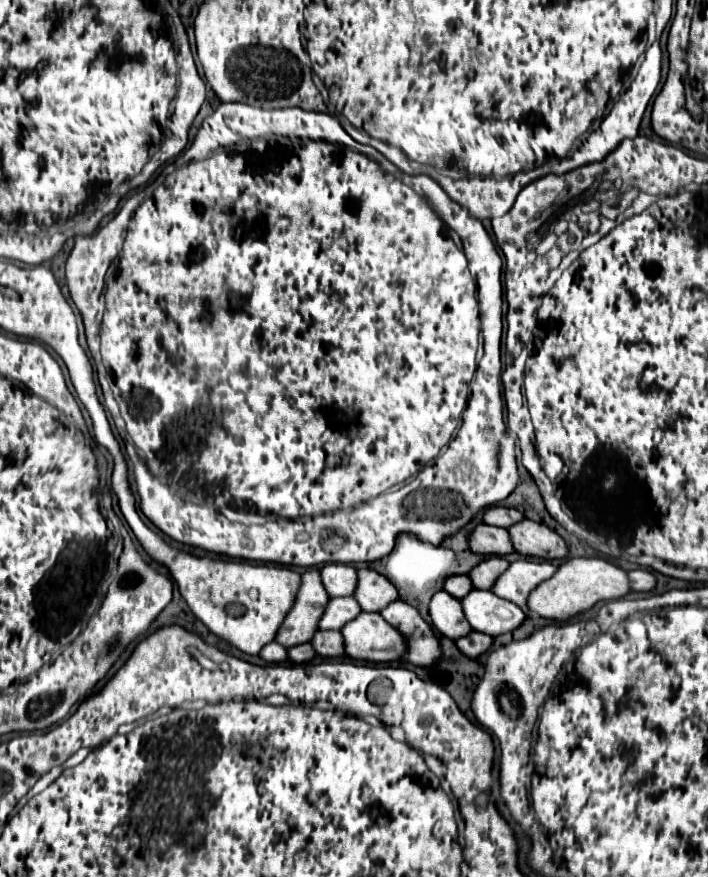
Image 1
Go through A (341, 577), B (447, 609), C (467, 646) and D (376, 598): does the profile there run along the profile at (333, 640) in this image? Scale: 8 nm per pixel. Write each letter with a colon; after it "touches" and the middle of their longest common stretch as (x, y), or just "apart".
A: apart
B: apart
C: apart
D: apart

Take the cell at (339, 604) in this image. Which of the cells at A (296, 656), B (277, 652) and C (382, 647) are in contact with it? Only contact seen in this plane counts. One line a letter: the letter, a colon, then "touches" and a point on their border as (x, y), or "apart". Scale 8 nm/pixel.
A: apart
B: apart
C: touches (350, 620)

